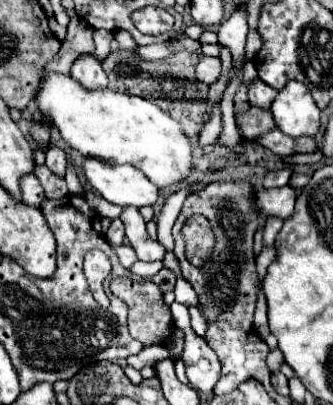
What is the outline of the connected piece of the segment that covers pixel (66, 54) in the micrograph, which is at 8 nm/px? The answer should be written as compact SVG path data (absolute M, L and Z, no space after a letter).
M77 16L71 18L71 22L67 26L67 40L61 44L61 50L55 56L55 60L51 60L43 68L43 76L47 72L69 74L75 58L79 58L83 54L93 54L93 50L95 50L95 44L93 44L93 30L91 30L91 26L87 26L87 22L83 22Z

